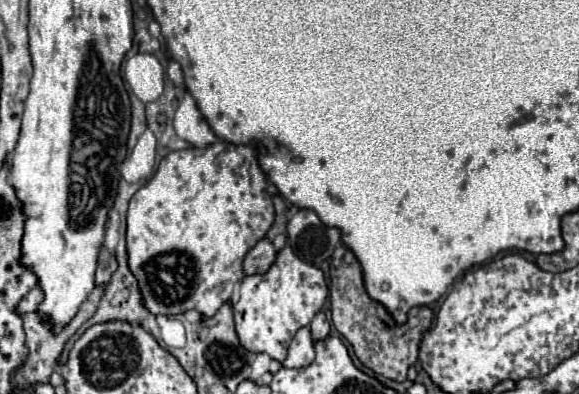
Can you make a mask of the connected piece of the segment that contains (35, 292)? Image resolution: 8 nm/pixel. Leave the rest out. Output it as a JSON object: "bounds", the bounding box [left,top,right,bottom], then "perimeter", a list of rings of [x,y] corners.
{"bounds":[17,288,43,314],"perimeter":[[[33,288],[17,306],[17,314],[27,314],[27,312],[35,312],[39,308],[39,302],[43,302],[43,290]]]}

